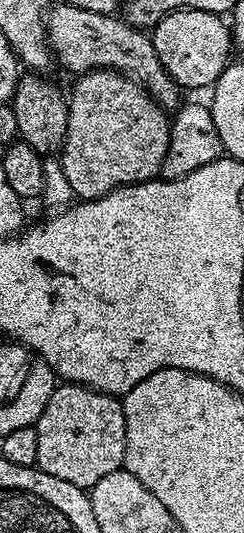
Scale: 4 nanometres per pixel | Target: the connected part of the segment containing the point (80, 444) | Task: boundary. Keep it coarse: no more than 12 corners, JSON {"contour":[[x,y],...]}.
{"contour":[[55,386],[39,471],[89,489],[123,470],[121,398]]}

